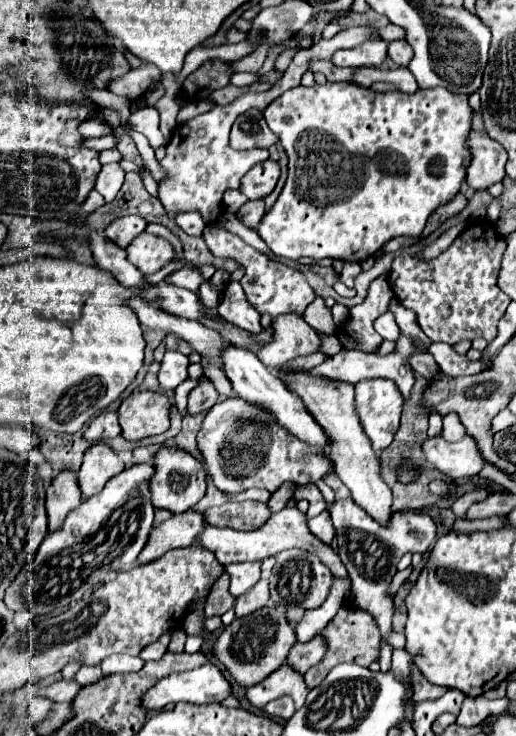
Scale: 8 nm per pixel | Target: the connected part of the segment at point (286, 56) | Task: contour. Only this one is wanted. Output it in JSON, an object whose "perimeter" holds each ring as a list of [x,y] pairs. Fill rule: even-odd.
{"perimeter":[[[297,45],[295,48],[285,50],[280,56],[277,58],[274,69],[283,73],[286,68],[289,66],[292,58],[294,55],[300,50],[301,48]]]}

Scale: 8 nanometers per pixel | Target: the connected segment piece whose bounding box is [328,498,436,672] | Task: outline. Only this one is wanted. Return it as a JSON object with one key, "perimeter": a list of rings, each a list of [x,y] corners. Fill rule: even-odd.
{"perimeter":[[[336,498],[332,506],[328,506],[332,514],[332,522],[336,528],[338,554],[348,568],[352,580],[352,600],[358,608],[370,612],[380,630],[380,670],[387,672],[391,666],[392,646],[388,644],[388,636],[392,634],[392,616],[394,616],[394,596],[388,592],[392,584],[392,574],[396,574],[396,564],[406,552],[424,554],[434,538],[436,524],[428,514],[422,512],[394,512],[386,524],[374,520],[366,510],[354,504],[352,498]]]}

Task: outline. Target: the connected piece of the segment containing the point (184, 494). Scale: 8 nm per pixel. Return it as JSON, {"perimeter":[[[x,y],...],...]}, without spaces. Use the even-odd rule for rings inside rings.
{"perimeter":[[[160,448],[154,464],[156,464],[156,476],[152,476],[152,484],[150,484],[154,508],[164,508],[170,510],[172,514],[178,514],[190,510],[194,504],[198,504],[204,498],[206,470],[198,458],[178,448]]]}

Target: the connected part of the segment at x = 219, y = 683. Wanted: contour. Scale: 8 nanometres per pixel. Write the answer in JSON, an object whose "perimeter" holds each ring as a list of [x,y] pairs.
{"perimeter":[[[212,662],[194,668],[192,672],[170,674],[146,692],[142,704],[148,710],[160,710],[166,704],[190,702],[190,704],[212,704],[232,696],[230,682],[222,676],[220,668]]]}

